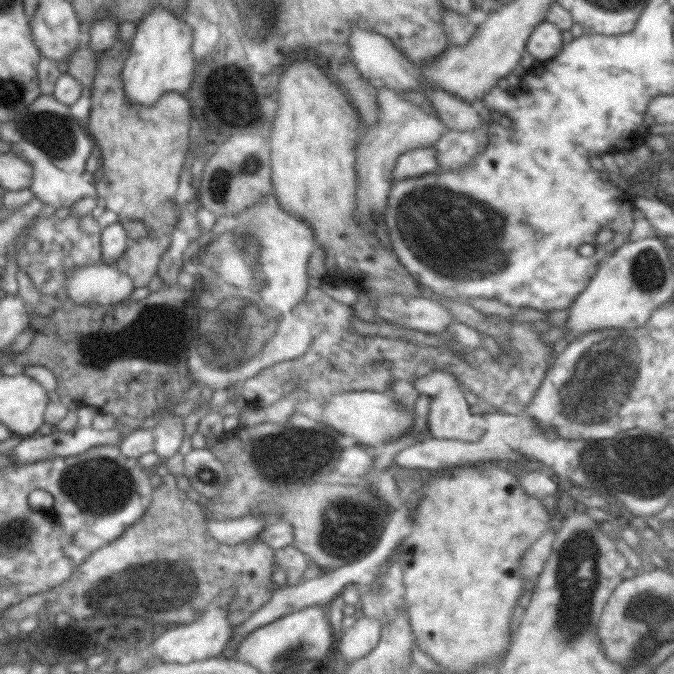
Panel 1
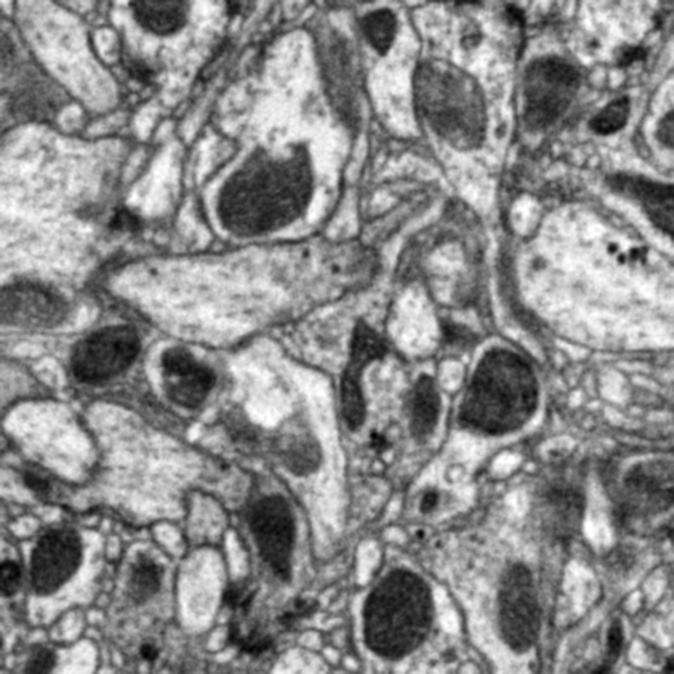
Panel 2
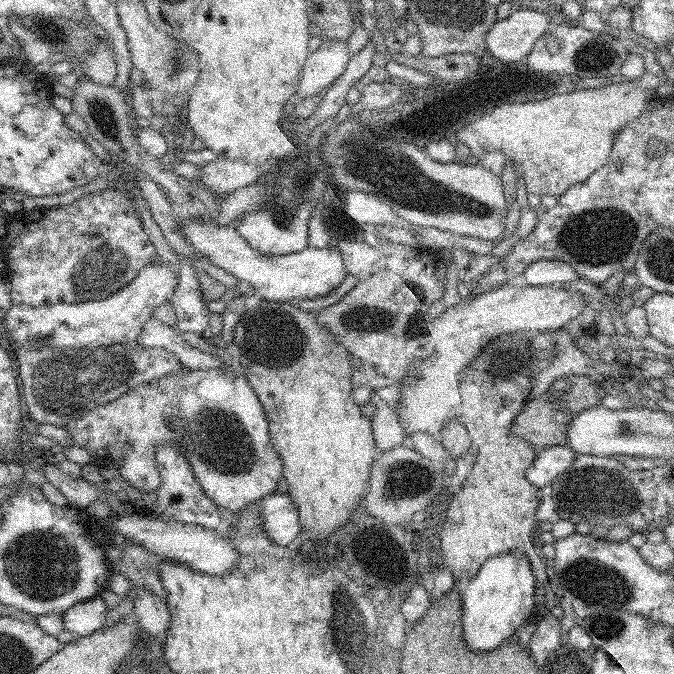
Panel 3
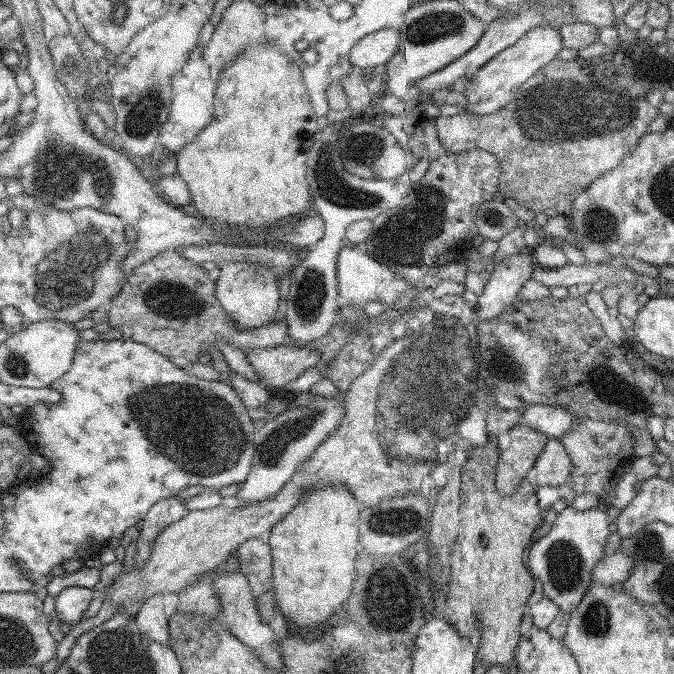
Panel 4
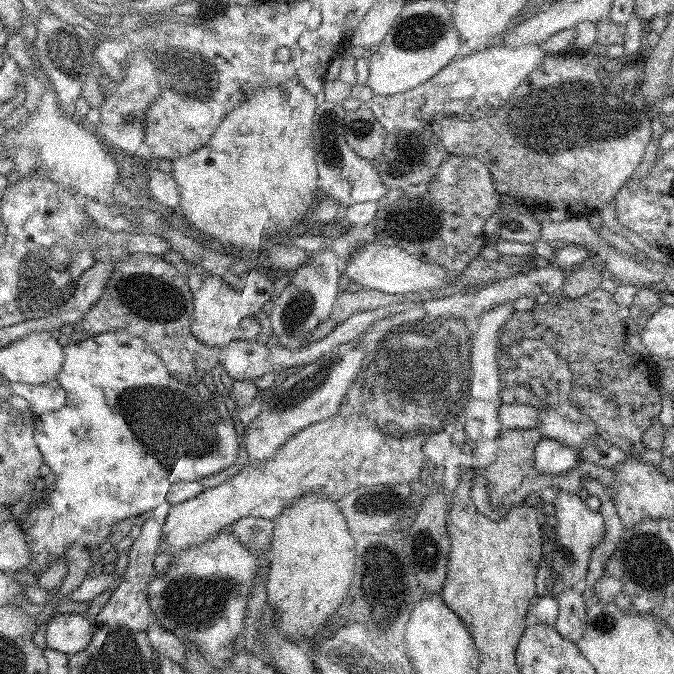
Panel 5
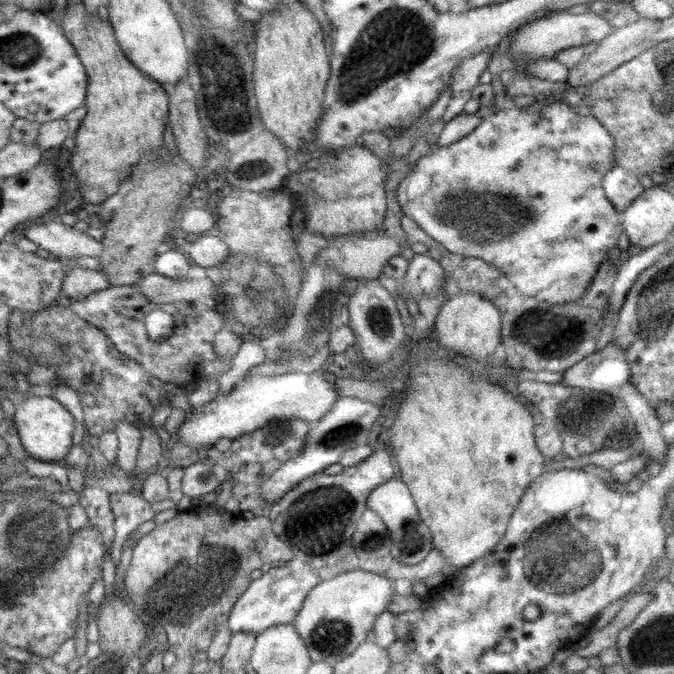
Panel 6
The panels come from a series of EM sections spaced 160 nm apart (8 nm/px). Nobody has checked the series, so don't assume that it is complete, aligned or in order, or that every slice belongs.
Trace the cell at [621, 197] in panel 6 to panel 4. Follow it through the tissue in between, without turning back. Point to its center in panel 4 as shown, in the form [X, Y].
[8, 395]

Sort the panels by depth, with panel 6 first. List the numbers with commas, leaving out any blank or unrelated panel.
6, 5, 4, 1, 2, 3

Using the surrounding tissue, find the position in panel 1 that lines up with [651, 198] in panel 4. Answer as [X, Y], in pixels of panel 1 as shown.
[51, 524]

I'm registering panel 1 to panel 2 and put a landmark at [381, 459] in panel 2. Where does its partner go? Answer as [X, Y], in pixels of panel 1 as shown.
[235, 422]

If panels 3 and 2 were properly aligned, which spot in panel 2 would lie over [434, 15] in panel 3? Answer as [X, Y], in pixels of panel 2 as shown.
[630, 479]

